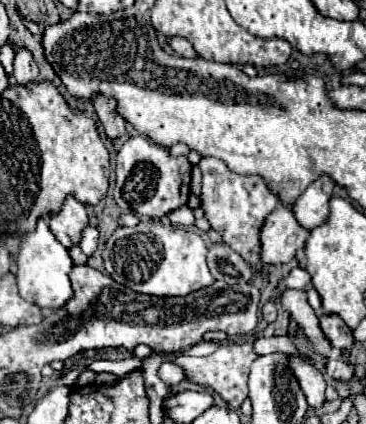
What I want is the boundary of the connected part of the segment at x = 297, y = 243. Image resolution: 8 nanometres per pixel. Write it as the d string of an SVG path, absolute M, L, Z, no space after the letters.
M280 205L272 211L260 229L260 261L264 265L284 265L304 247L310 231L296 223L294 213Z

